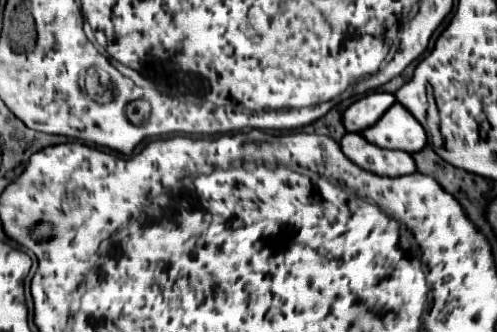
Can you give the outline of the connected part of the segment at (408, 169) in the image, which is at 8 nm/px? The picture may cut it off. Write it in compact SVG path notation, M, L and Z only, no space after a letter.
M347 133L339 145L341 145L341 151L353 163L359 163L367 171L375 171L377 175L399 177L399 175L411 175L417 171L413 155L409 155L407 151L391 151L391 149L375 147L363 135Z

